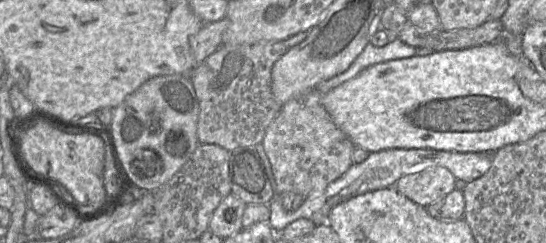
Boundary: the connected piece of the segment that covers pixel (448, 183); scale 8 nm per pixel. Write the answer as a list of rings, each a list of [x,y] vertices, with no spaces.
[[[428,166],[400,177],[397,191],[413,202],[427,207],[455,189],[456,177],[445,167]]]

